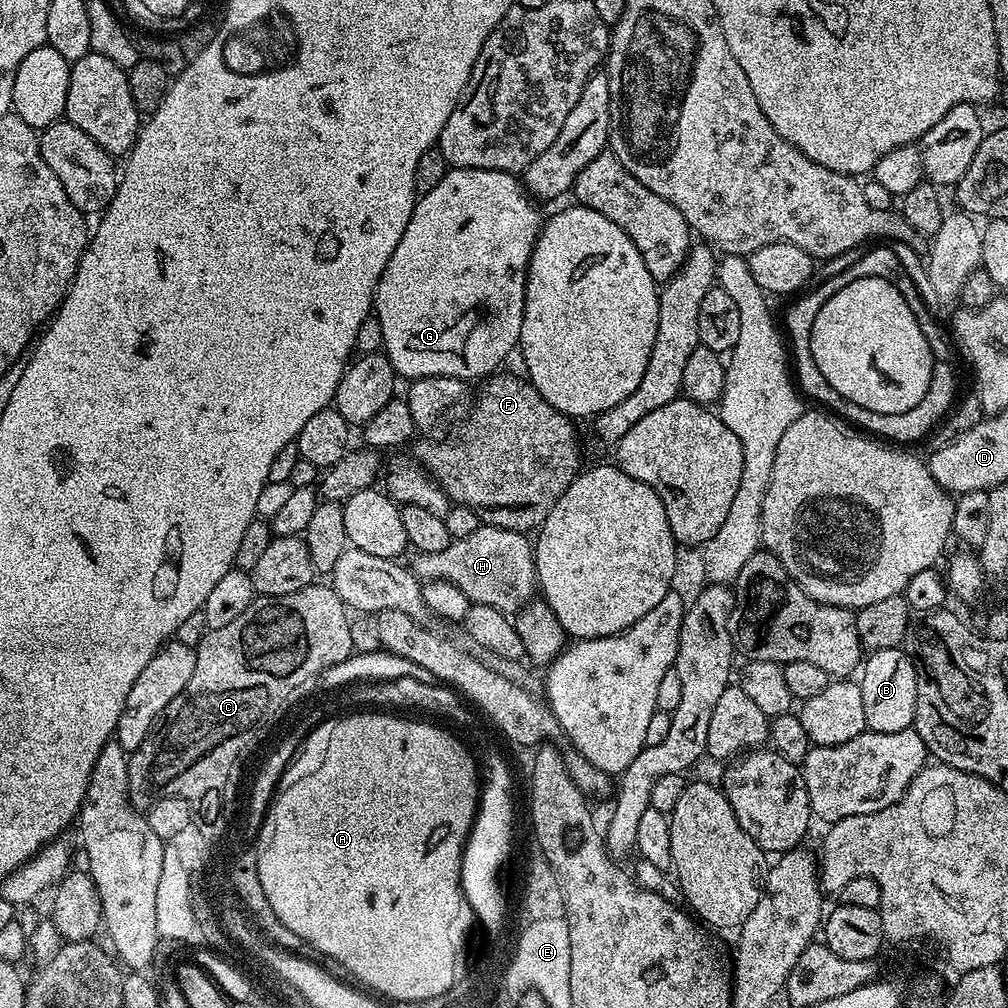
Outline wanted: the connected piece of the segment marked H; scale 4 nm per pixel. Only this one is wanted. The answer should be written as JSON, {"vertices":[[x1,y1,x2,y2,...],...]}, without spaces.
{"vertices":[[481,523,474,534,453,540,446,550,438,550,438,554,420,554,415,558,414,572,421,581,445,580,458,586,472,604,490,606,505,614,520,611,536,580,533,541,523,532,502,530,493,524]]}

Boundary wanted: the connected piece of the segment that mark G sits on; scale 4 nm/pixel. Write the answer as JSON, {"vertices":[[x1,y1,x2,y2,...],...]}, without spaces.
{"vertices":[[449,167,448,173,434,186,434,190,423,193,416,201,410,222,402,234,402,242,394,246,386,270,376,287,374,316,380,319,380,336,384,339,382,351,394,366,397,377,405,381,421,380,427,376,453,376,465,382,479,381,497,371,496,368,520,343,522,314,524,313,524,287,528,281,528,259,532,256,532,247,536,244,536,235,542,227,542,215,535,208,533,197,529,196,523,183,513,173,498,170,478,170,477,168]]}

